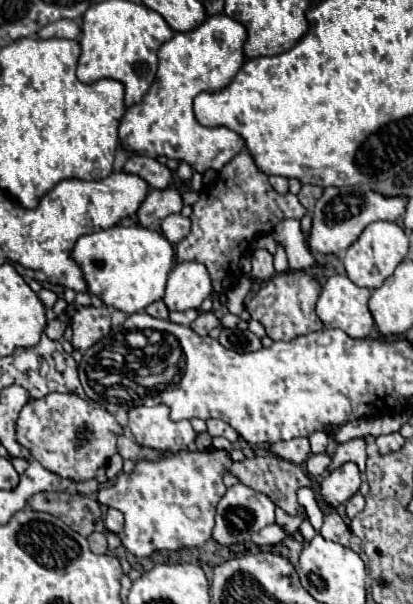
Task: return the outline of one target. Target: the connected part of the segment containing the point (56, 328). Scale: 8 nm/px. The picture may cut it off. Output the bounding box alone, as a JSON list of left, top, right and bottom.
[45,319,65,341]

